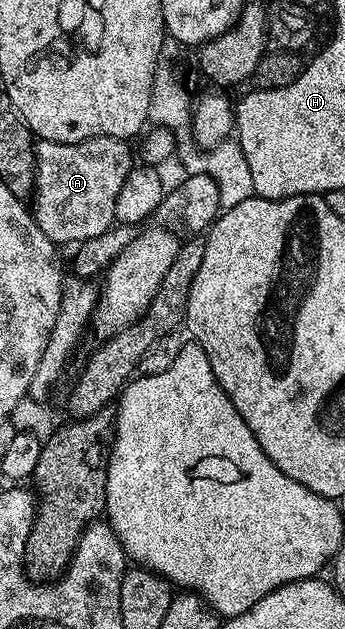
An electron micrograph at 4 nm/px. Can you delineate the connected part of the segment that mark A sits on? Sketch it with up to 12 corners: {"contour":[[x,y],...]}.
{"contour":[[125,139],[37,141],[30,209],[50,241],[112,229]]}

